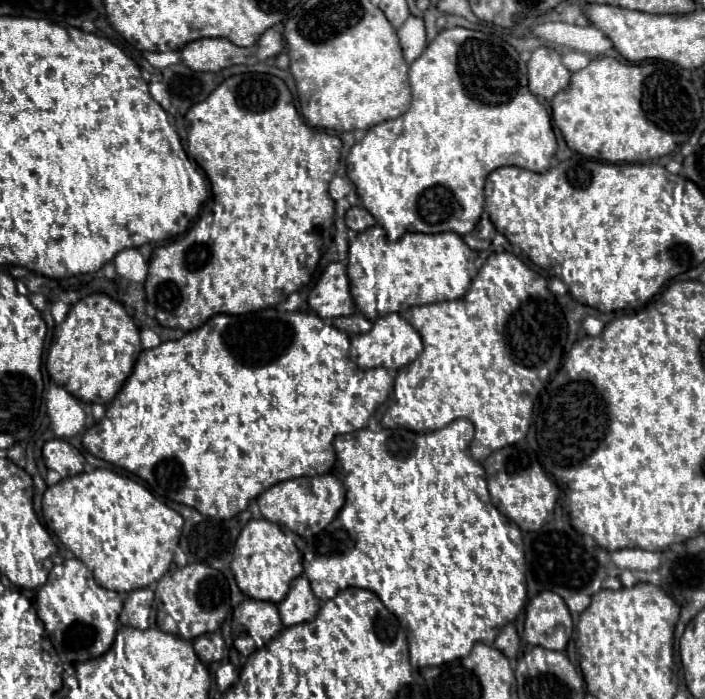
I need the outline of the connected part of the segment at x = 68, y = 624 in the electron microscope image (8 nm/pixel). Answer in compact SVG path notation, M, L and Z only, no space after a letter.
M68 559L52 567L48 581L40 587L35 599L37 616L42 619L62 663L84 663L104 655L112 647L122 601L120 593L100 587L80 559Z

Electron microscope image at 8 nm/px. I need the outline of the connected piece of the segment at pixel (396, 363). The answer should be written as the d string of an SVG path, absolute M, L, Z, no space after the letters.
M398 313L378 317L368 333L354 335L350 339L350 359L362 369L386 367L390 371L398 371L400 367L412 363L420 353L422 353L422 339L418 331L408 321L404 321Z

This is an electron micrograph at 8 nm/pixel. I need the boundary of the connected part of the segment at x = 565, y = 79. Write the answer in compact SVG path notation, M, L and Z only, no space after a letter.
M538 47L528 61L528 89L536 97L552 99L570 83L570 71L550 47Z

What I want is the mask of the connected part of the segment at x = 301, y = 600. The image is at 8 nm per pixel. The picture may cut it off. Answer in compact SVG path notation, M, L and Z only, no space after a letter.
M300 575L290 583L290 591L282 603L278 603L278 611L282 617L282 623L286 627L306 623L316 617L320 609L320 601L314 597L310 589L310 581Z

